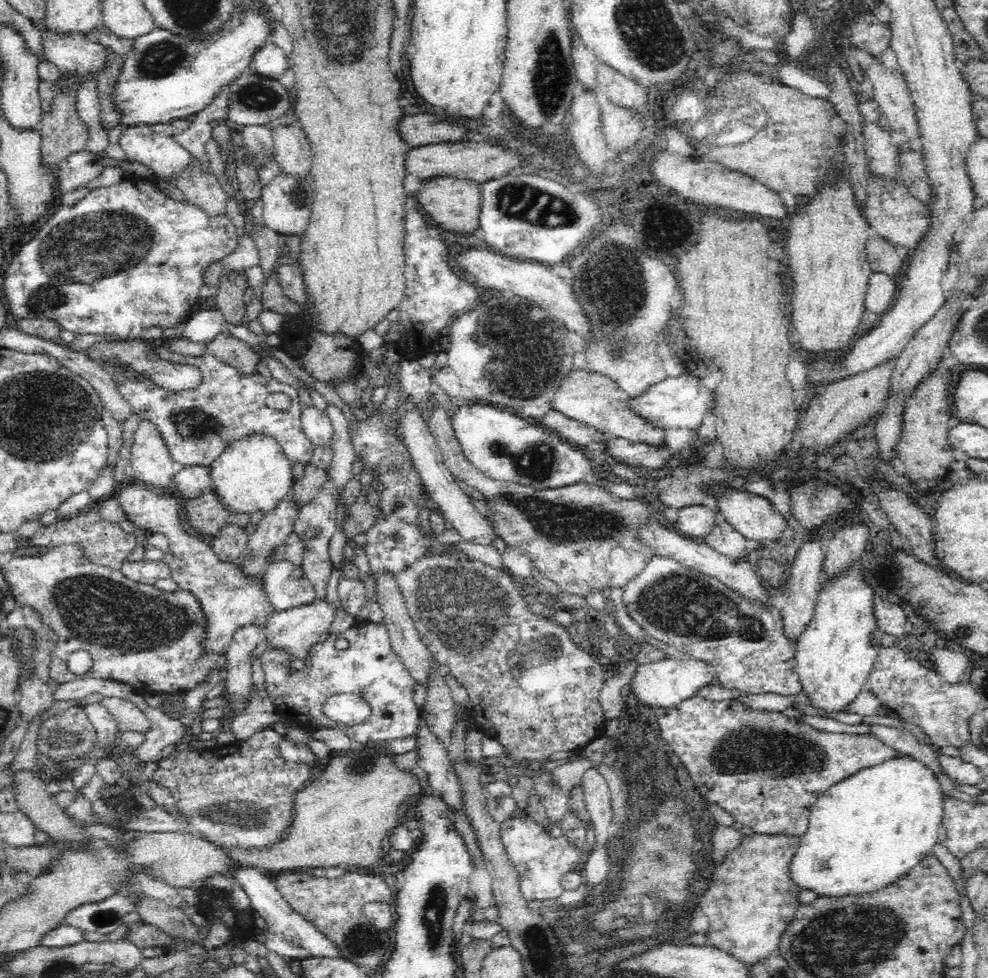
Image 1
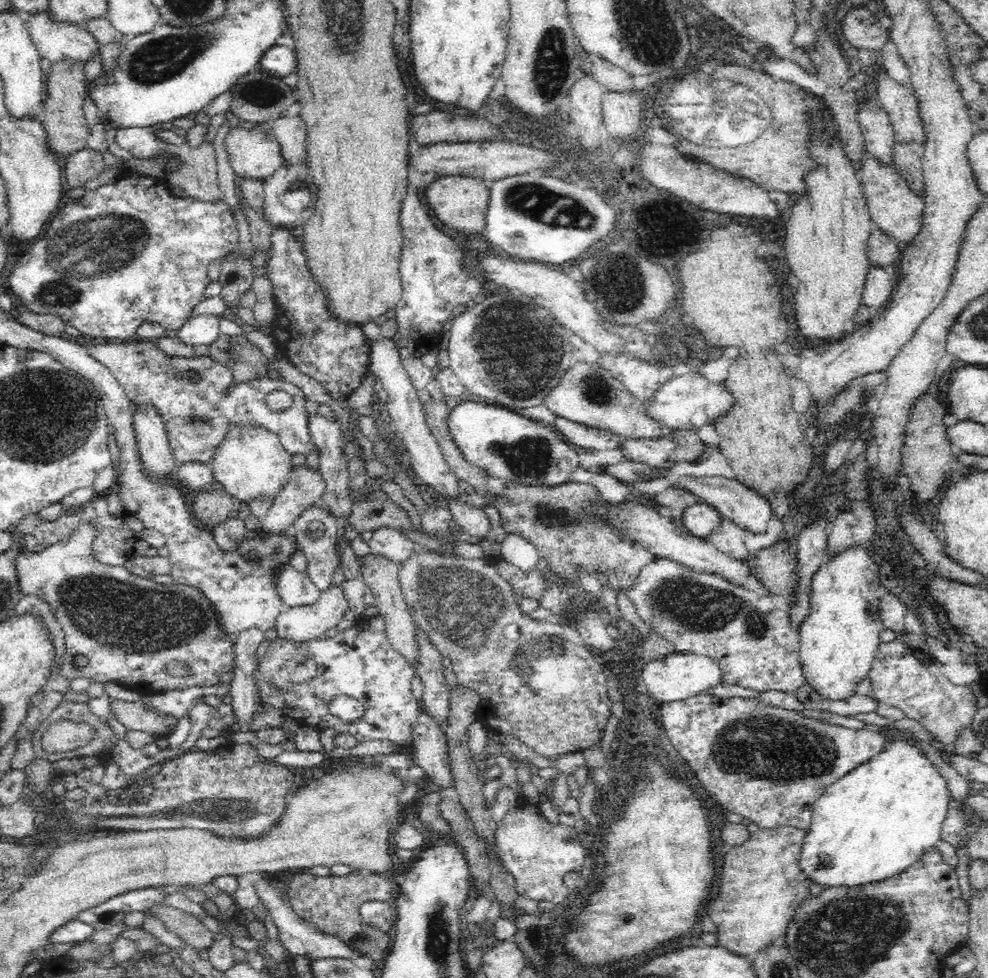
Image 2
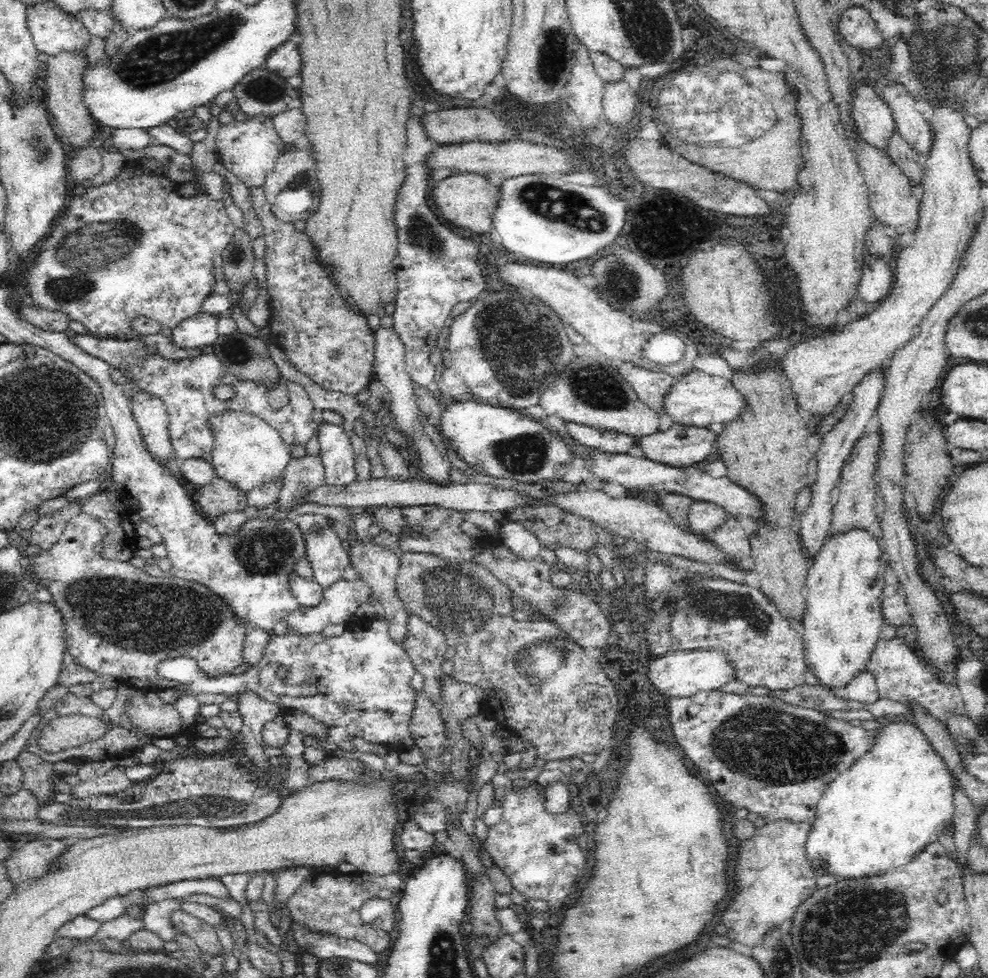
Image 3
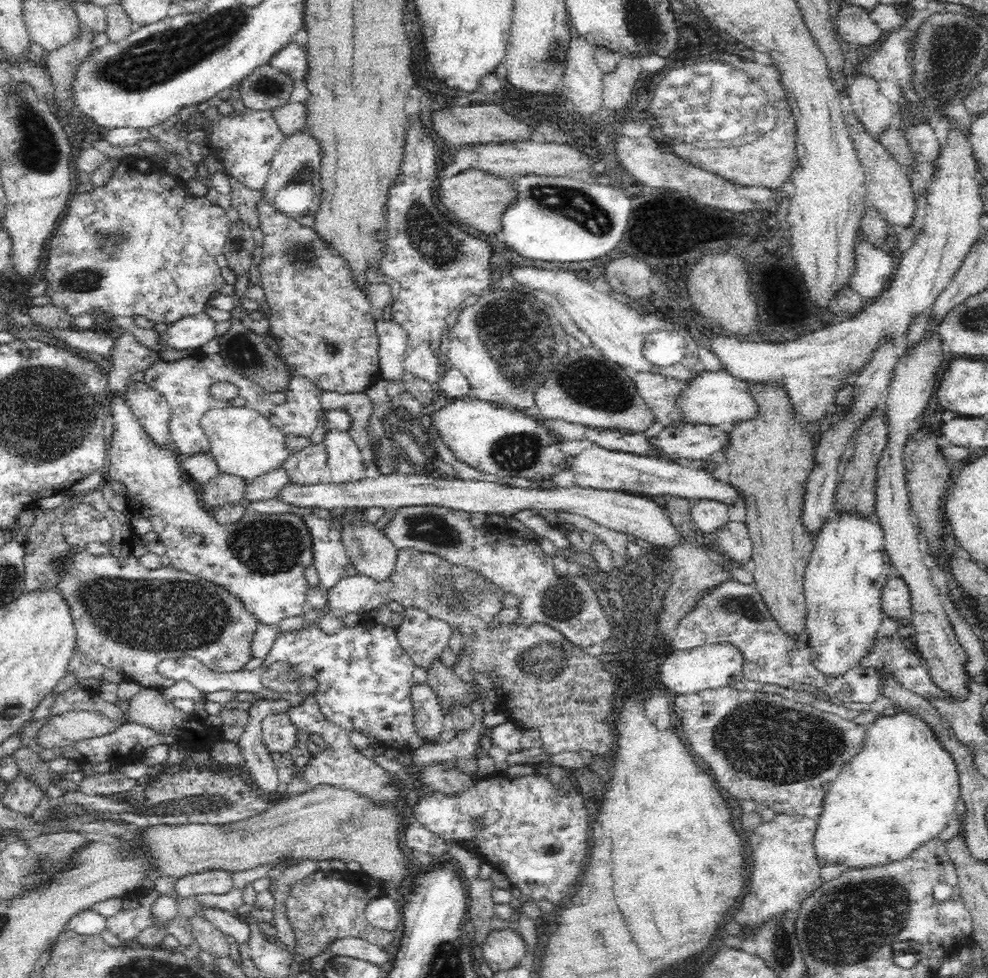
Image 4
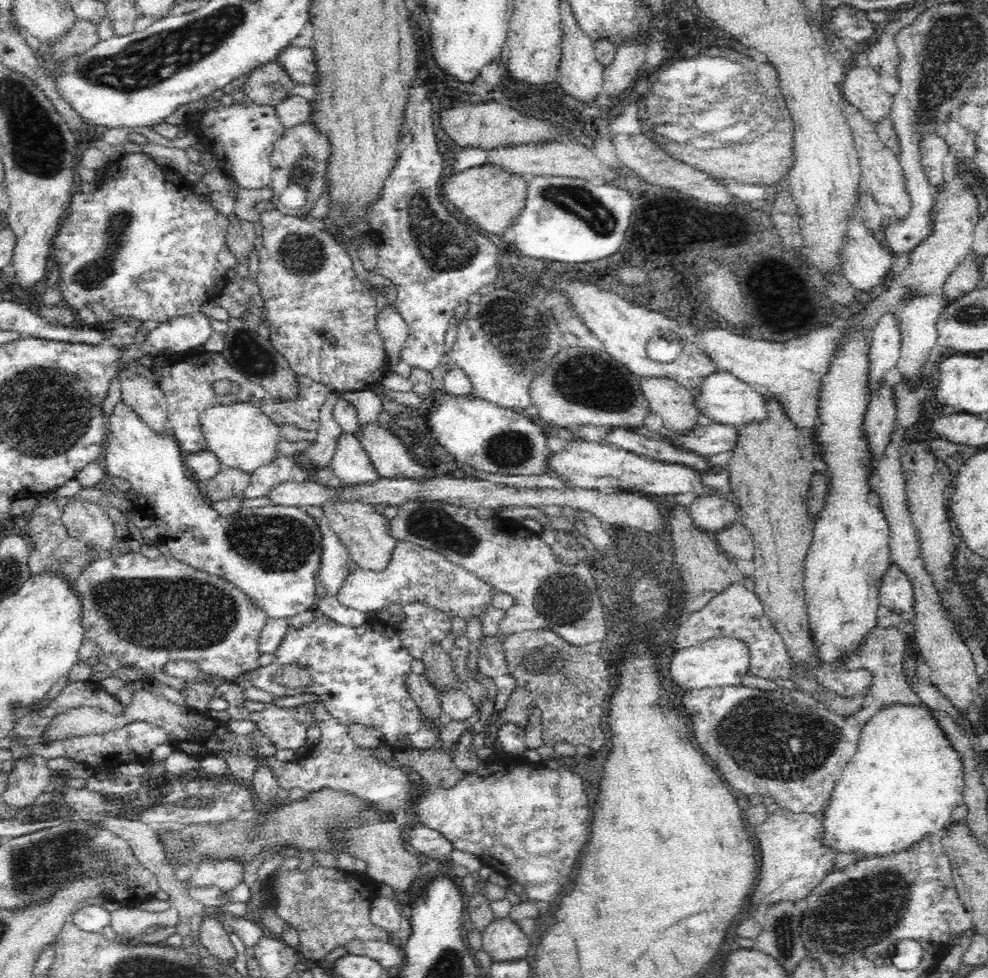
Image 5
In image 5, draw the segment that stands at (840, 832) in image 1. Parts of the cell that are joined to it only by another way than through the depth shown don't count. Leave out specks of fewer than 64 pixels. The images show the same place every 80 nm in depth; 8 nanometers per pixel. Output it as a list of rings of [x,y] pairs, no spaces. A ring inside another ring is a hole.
[[[925,703],[922,704],[887,704],[887,706],[880,707],[880,710],[870,717],[870,720],[863,724],[860,730],[860,738],[858,746],[855,748],[855,753],[851,756],[849,763],[844,768],[841,778],[836,782],[832,792],[830,803],[826,806],[822,822],[825,827],[825,841],[826,845],[836,847],[839,853],[857,854],[859,858],[868,858],[870,856],[885,855],[890,852],[898,852],[904,848],[922,840],[928,834],[938,834],[940,829],[943,829],[949,824],[951,814],[954,808],[963,804],[963,790],[965,783],[965,764],[963,758],[960,757],[960,751],[954,747],[953,742],[947,738],[945,730],[941,726],[941,722],[937,720],[935,711]]]

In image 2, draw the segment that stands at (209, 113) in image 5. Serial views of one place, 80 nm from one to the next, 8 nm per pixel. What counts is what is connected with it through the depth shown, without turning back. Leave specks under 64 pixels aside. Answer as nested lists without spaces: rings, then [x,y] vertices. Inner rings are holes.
[[[260,121],[249,125],[234,124],[224,136],[224,150],[228,152],[233,174],[240,176],[241,179],[251,178],[256,182],[263,182],[283,164],[282,145],[273,133],[270,121]]]

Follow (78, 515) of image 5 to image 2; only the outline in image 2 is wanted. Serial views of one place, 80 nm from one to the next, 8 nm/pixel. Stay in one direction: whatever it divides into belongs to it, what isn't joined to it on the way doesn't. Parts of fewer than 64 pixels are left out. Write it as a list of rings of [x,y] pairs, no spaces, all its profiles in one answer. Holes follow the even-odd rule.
[[[82,521],[66,536],[40,552],[18,553],[14,563],[18,571],[18,585],[22,593],[30,593],[48,600],[54,618],[65,632],[66,656],[58,666],[58,674],[69,679],[90,678],[95,682],[117,682],[135,687],[138,693],[153,694],[178,690],[195,685],[211,685],[220,680],[224,672],[236,666],[234,646],[238,634],[226,633],[218,616],[216,605],[198,587],[186,583],[158,584],[152,577],[142,577],[123,566],[103,564],[94,558],[92,544],[100,530],[90,521]],[[76,656],[88,659],[86,672],[78,674],[80,668],[74,664]],[[172,661],[190,663],[192,674],[187,678],[176,678],[163,671]]]

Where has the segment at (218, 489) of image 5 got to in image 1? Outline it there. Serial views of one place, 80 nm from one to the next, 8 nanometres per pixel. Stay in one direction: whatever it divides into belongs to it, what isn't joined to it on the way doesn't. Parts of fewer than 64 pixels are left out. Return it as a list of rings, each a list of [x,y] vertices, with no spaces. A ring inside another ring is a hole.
[[[211,488],[205,494],[190,498],[183,508],[187,524],[194,527],[194,532],[212,538],[224,525],[236,523],[245,527],[250,522],[250,513],[230,511],[221,496]]]

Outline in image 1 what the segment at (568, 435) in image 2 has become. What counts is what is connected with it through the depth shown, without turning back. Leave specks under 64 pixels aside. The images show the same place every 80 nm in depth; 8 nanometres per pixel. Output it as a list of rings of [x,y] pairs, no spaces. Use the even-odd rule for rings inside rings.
[[[554,409],[550,410],[550,414],[546,418],[542,418],[540,424],[555,430],[568,444],[581,449],[592,442],[604,446],[610,437],[604,431],[566,418],[563,414],[555,412]]]

